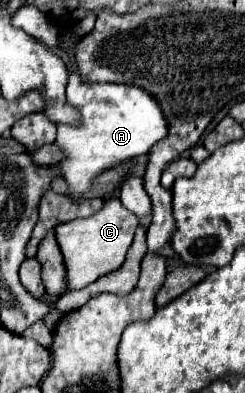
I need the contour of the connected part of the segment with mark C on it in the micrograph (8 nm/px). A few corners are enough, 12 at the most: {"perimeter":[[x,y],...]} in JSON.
{"perimeter":[[108,199],[60,223],[68,289],[120,269],[138,217]]}

